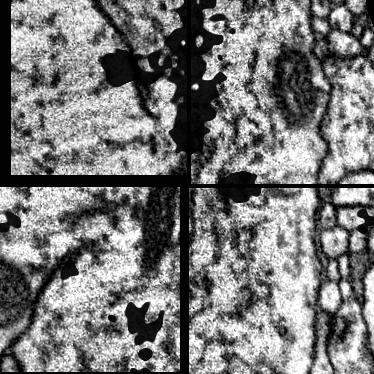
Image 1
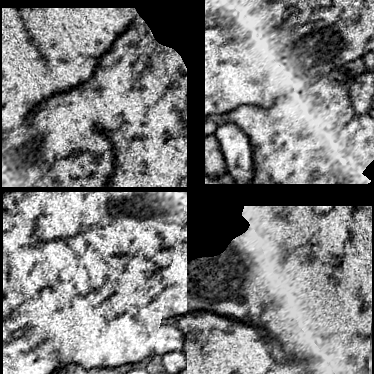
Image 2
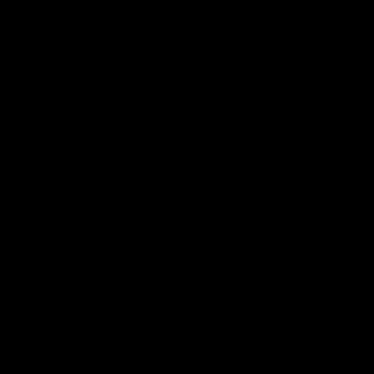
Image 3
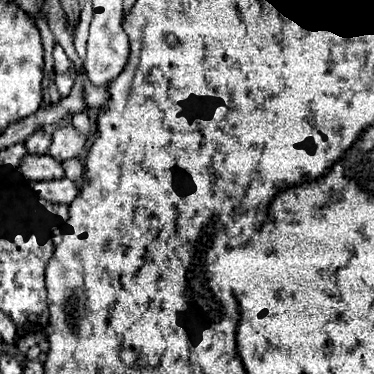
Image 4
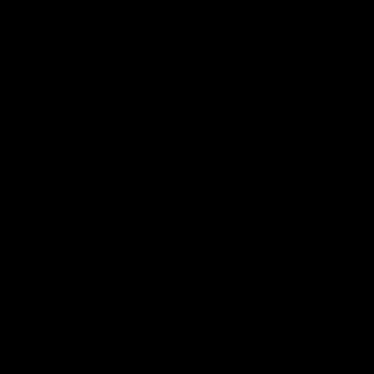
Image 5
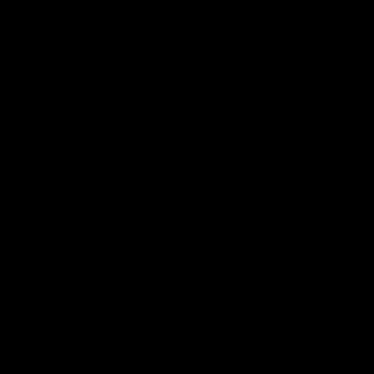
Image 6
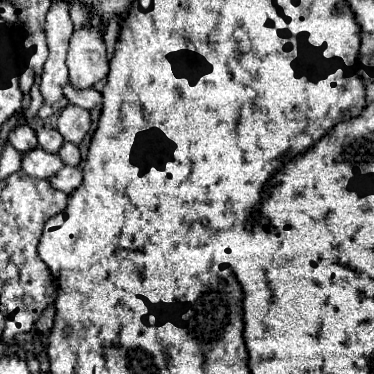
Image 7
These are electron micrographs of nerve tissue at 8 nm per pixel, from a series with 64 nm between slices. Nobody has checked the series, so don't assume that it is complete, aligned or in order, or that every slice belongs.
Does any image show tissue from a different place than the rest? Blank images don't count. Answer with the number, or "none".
none

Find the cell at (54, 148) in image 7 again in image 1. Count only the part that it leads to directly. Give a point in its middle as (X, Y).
(333, 240)

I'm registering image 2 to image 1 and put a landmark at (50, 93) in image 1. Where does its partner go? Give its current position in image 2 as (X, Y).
(24, 12)

